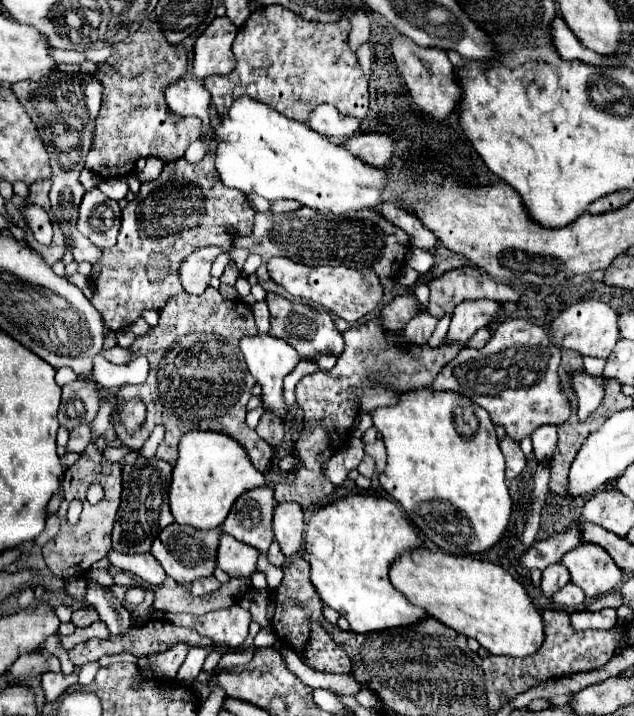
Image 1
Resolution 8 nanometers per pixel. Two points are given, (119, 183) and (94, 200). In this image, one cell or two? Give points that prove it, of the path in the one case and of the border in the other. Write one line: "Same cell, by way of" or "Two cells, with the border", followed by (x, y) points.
Two cells, with the border (97, 187), (105, 195), (108, 195), (108, 198), (110, 198), (111, 200), (118, 201)

